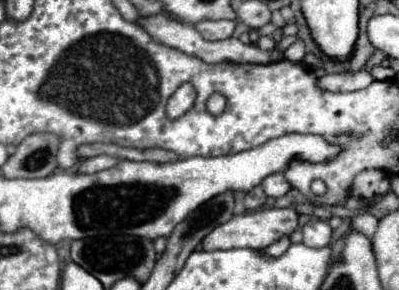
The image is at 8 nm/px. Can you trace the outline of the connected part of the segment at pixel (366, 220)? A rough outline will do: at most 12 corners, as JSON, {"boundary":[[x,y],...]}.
{"boundary":[[360,212],[350,228],[366,236],[374,236],[378,218],[370,212]]}

